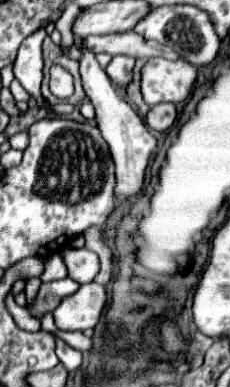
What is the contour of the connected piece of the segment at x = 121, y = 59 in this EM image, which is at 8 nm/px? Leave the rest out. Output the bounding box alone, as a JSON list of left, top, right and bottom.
[106,55,134,87]

